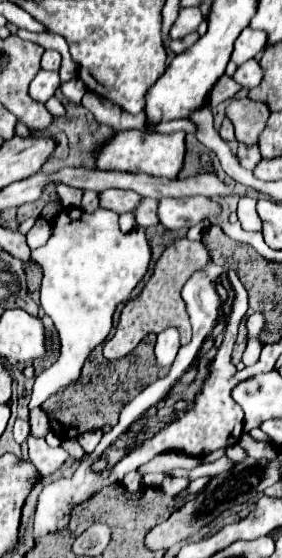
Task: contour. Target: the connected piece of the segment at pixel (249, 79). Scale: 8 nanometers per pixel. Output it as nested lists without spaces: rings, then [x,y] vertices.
[[[251,59],[251,61],[243,63],[243,65],[239,65],[237,71],[233,73],[233,79],[235,79],[239,85],[247,87],[247,89],[257,87],[259,81],[261,81],[261,67],[259,67],[259,63],[257,63],[255,59]]]

